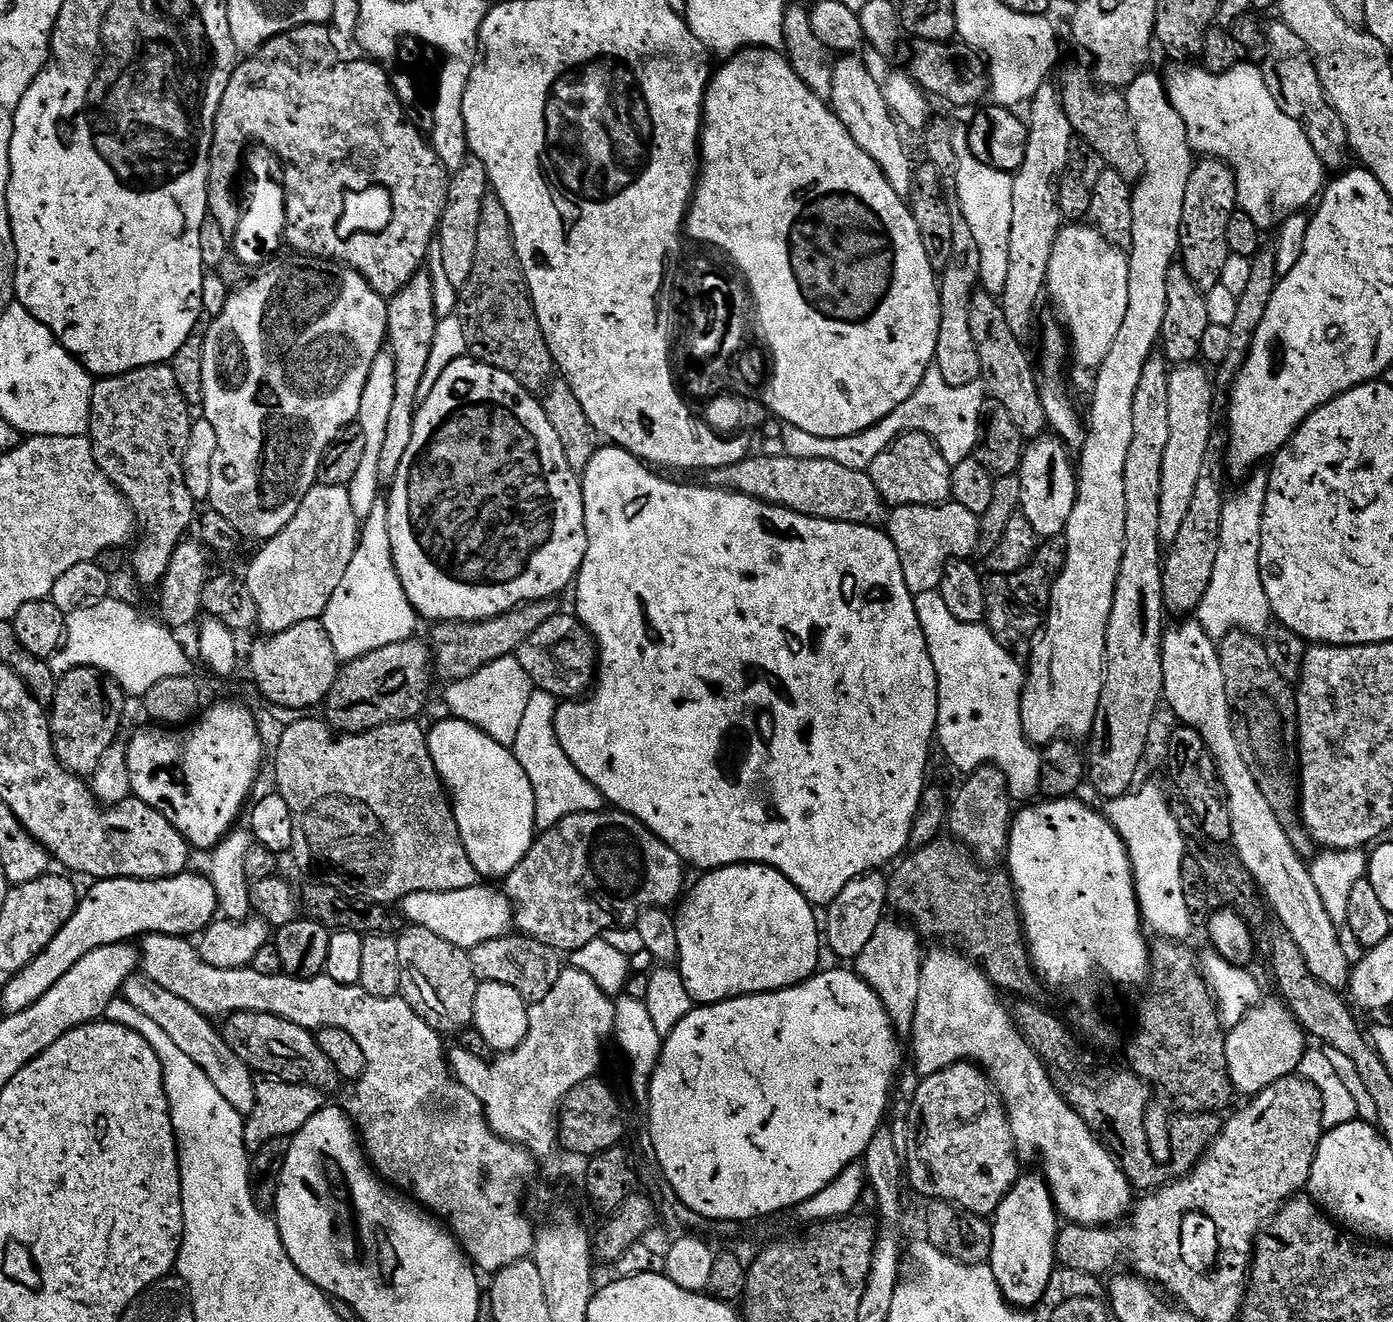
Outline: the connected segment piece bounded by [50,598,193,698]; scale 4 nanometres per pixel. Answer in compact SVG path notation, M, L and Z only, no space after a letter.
M109 598L98 602L98 606L67 613L67 617L68 634L64 646L50 661L53 672L57 674L63 674L75 668L97 668L99 672L105 672L110 679L117 680L120 683L120 689L129 697L143 698L163 679L186 676L193 671L192 664L188 661L188 652L176 637L179 635L159 619L156 621L148 616L140 616L139 610L131 608L124 600Z

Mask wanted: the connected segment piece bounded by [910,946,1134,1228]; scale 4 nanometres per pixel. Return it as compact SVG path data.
M952 946L944 947L948 948L936 948L929 956L927 953L920 965L922 978L918 990L918 1010L914 1014L910 1033L910 1060L916 1063L917 1077L933 1076L950 1066L965 1062L983 1068L1004 1103L1010 1130L1014 1134L1017 1156L1024 1162L1035 1156L1040 1159L1039 1171L1052 1191L1052 1201L1056 1204L1057 1213L1067 1223L1085 1224L1091 1228L1111 1226L1123 1221L1133 1207L1134 1189L1120 1168L1119 1160L1096 1137L1096 1133L1090 1130L1080 1113L1075 1112L1061 1096L1060 1089L1054 1086L1048 1076L1047 1064L1040 1061L1039 1054L1025 1040L1009 1005L1000 1001L1001 993L988 979L984 969L963 951Z

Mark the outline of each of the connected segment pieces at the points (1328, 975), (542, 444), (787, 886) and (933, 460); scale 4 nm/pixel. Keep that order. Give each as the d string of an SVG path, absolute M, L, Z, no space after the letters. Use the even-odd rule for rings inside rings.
M1188 618L1185 624L1177 628L1169 627L1164 633L1164 657L1162 658L1162 674L1164 675L1164 695L1167 707L1171 708L1181 725L1198 730L1198 734L1206 742L1213 758L1216 760L1216 769L1220 775L1220 781L1224 787L1224 793L1228 795L1230 806L1230 822L1232 823L1231 847L1240 857L1246 869L1256 879L1256 884L1263 893L1279 925L1284 927L1298 942L1298 950L1302 950L1302 958L1306 958L1306 966L1310 966L1310 972L1318 982L1337 990L1344 990L1350 984L1350 960L1340 945L1340 936L1337 925L1332 923L1330 914L1326 914L1326 906L1322 906L1322 898L1314 886L1309 865L1305 857L1294 850L1282 822L1270 810L1270 802L1266 802L1266 794L1254 782L1254 774L1250 774L1250 766L1246 758L1242 758L1242 746L1238 738L1234 738L1232 729L1232 711L1226 698L1226 678L1222 678L1222 662L1218 651L1217 641L1211 640L1206 630L1200 625L1199 619Z
M463 358L452 362L450 366L447 366L446 370L442 371L442 376L435 383L434 390L430 393L430 398L417 407L416 417L414 418L414 434L410 438L410 446L406 450L406 455L402 458L402 466L398 466L398 474L391 482L390 491L392 493L386 497L386 503L388 506L388 529L390 530L392 561L398 570L398 578L402 582L402 590L406 590L406 598L410 598L410 602L415 606L417 613L423 619L425 616L426 619L432 620L431 622L489 620L495 616L512 612L515 608L519 608L521 604L531 604L534 600L551 600L559 597L559 592L564 592L567 588L569 591L573 587L576 577L580 575L580 567L586 558L586 550L588 549L588 535L584 525L584 489L581 477L570 466L570 462L566 462L566 453L562 451L562 442L558 442L558 433L554 430L550 418L546 418L546 410L543 403L533 393L525 390L517 380L510 378L510 374L506 374L494 366L483 364L482 361L475 358Z
M731 864L725 868L713 868L705 871L696 885L687 889L686 895L679 901L674 919L678 930L678 971L686 982L686 990L690 990L693 1001L697 1005L717 1004L723 1000L733 1000L735 996L757 996L759 992L777 992L783 988L792 988L815 976L820 964L820 948L822 952L822 928L816 924L817 909L797 890L778 870L767 868L765 864Z
M906 432L899 436L867 470L868 476L878 486L885 504L892 508L918 506L919 504L946 504L952 500L953 465L942 458L942 450L931 438L921 432Z

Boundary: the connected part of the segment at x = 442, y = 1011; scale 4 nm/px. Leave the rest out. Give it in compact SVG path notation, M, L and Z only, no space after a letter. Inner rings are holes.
M408 926L405 929L404 933L401 931L396 936L400 963L400 996L436 1032L460 1034L465 1029L471 1029L478 981L474 974L474 966L468 957L469 949L454 946L454 942L446 942L446 938L438 938L438 934L433 934L425 928Z

